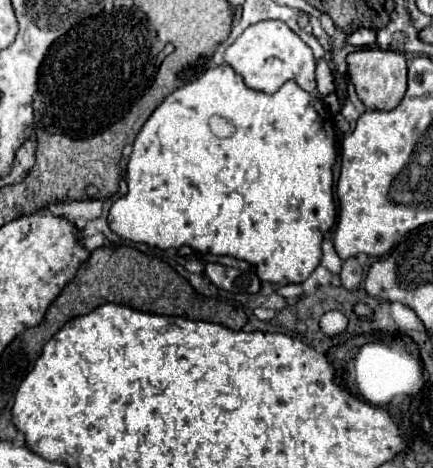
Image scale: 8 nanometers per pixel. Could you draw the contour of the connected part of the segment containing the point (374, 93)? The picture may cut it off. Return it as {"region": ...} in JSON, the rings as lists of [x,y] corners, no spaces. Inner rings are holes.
{"region":[[[357,49],[347,55],[347,63],[355,91],[367,109],[389,111],[401,103],[407,91],[407,61],[403,53],[383,49]]]}

